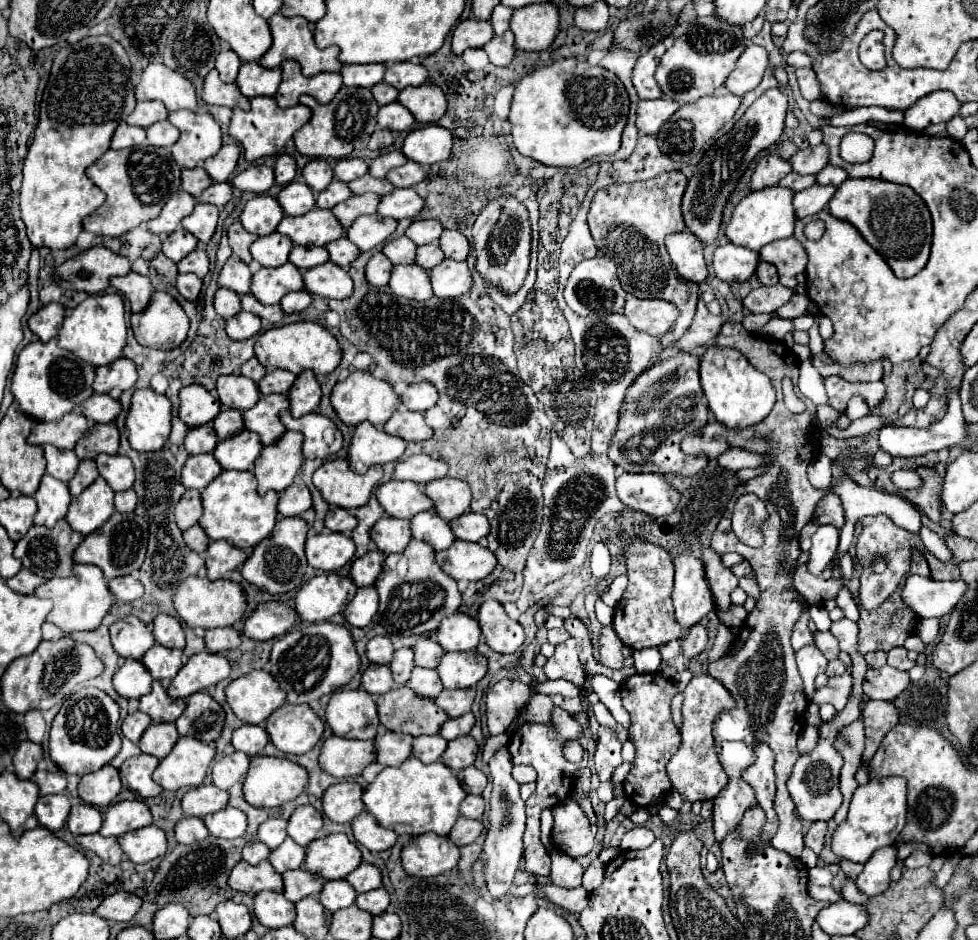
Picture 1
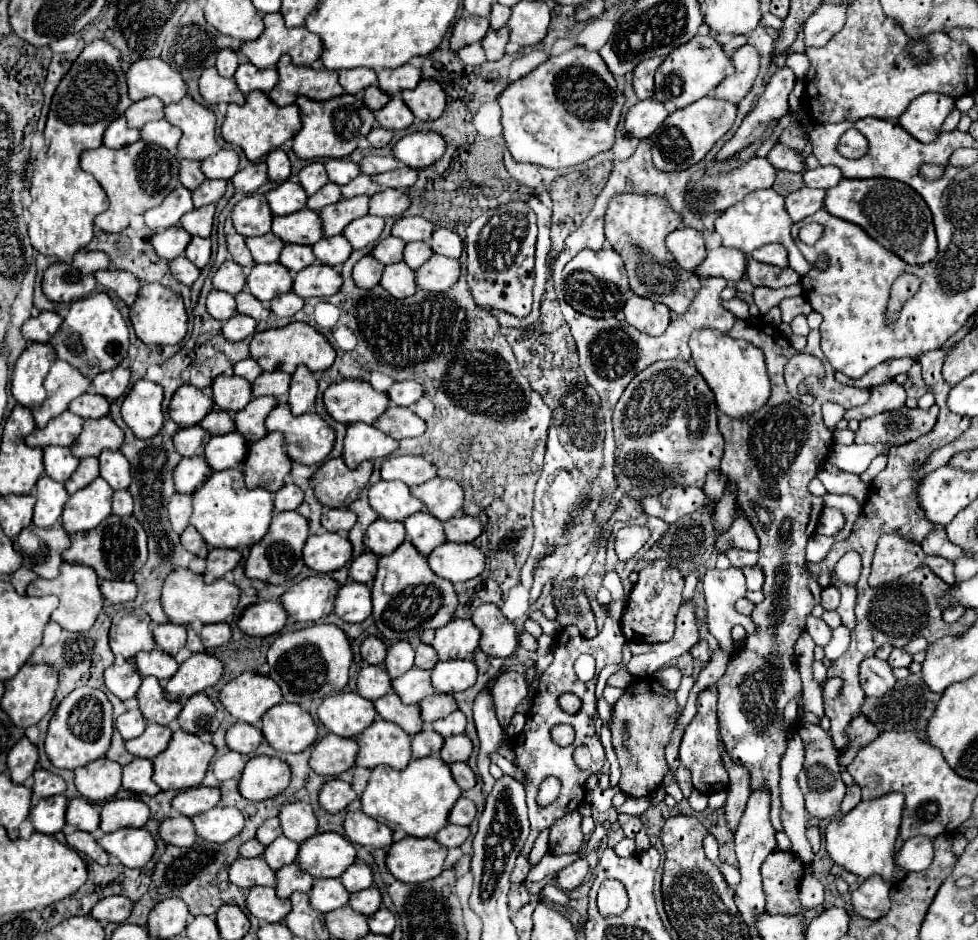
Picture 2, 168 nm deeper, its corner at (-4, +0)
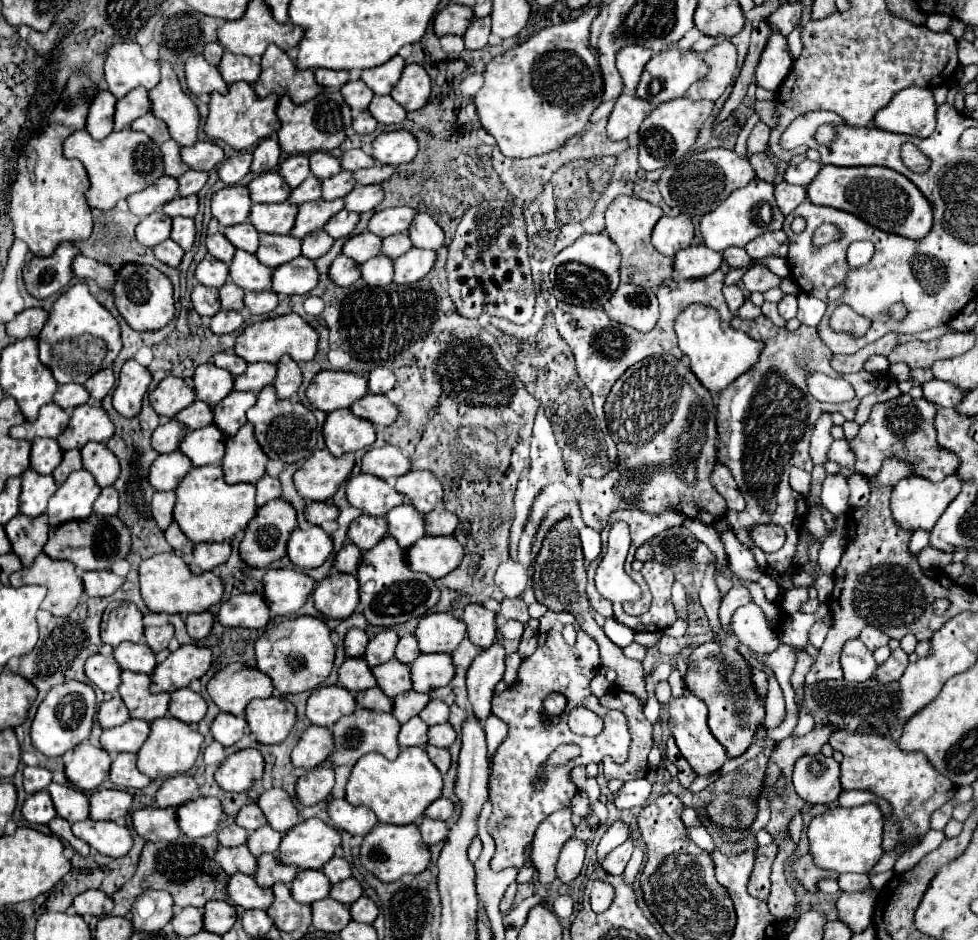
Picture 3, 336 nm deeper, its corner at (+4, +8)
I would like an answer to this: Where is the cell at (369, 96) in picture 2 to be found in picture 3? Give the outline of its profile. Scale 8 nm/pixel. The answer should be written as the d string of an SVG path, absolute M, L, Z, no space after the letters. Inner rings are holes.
M361 80L347 82L345 86L341 86L341 94L343 94L345 102L357 110L365 110L369 106L369 100L373 98L373 90L367 88Z

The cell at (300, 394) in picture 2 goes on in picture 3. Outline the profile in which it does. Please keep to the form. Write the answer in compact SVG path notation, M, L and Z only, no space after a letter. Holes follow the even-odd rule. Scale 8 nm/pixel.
M283 356L277 364L277 378L275 378L277 396L281 400L291 400L293 394L297 394L301 380L303 380L303 374L299 364L291 356Z

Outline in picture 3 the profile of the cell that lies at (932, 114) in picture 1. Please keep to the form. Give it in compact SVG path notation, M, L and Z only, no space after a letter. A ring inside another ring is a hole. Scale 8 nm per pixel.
M905 88L877 112L875 126L897 134L927 138L935 130L935 112L937 104L931 88Z

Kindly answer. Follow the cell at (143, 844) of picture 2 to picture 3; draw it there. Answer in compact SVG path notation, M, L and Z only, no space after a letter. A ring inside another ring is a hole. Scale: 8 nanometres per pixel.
M91 818L73 824L73 834L85 840L99 854L121 858L133 848L133 836L127 826L117 822L95 822Z

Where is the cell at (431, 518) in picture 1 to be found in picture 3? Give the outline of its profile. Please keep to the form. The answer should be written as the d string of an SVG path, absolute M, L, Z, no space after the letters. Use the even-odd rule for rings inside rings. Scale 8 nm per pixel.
M409 502L395 506L385 518L389 522L389 534L397 540L397 544L403 550L411 548L417 540L421 540L427 534L423 514L417 512Z

